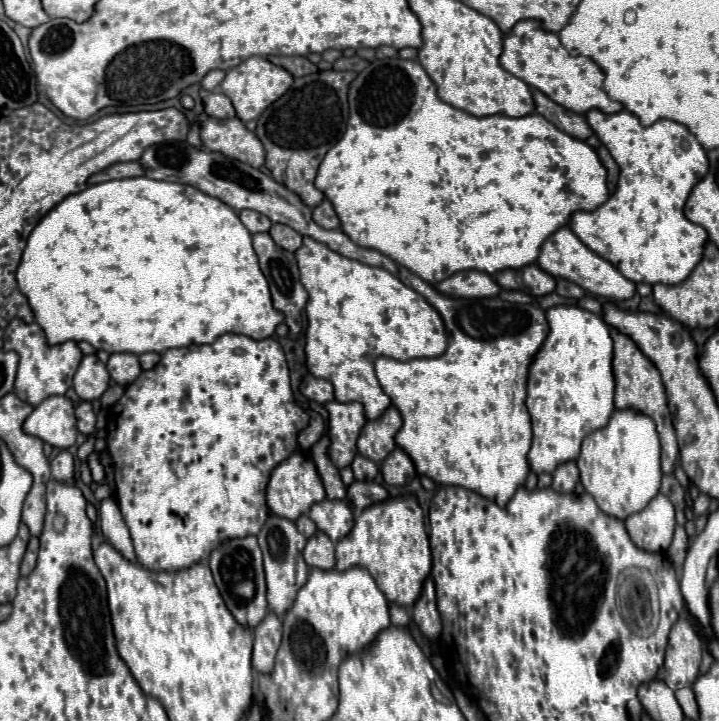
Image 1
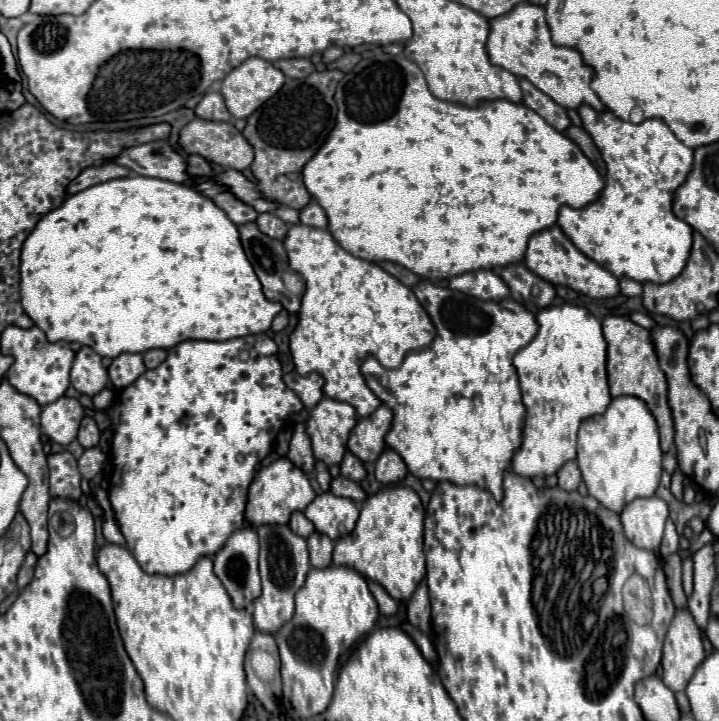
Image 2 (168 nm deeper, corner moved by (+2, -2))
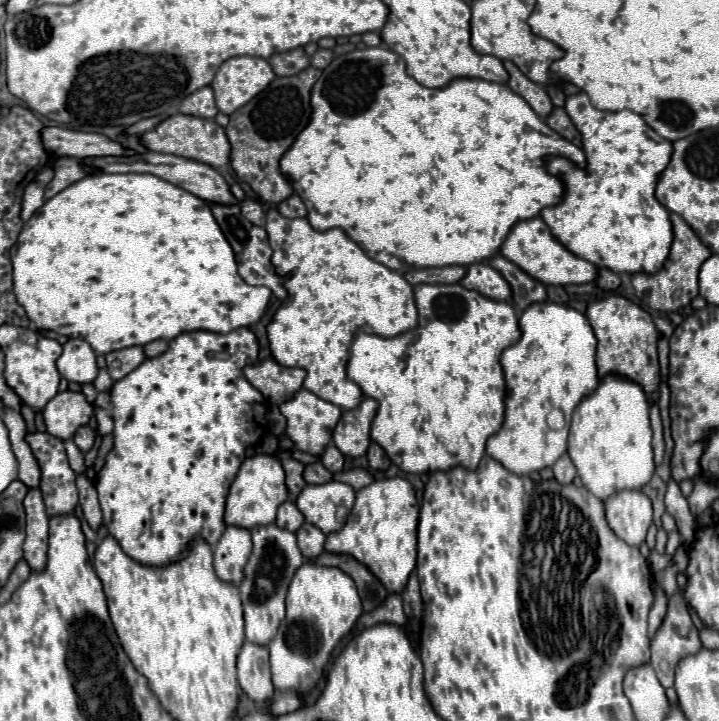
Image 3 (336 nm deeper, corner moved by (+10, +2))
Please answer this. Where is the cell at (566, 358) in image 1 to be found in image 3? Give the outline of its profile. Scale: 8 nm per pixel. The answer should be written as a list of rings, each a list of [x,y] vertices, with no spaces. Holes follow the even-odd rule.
[[[542,301],[530,305],[520,317],[522,337],[504,349],[500,363],[506,377],[506,419],[502,429],[486,443],[486,453],[500,461],[510,473],[528,475],[544,467],[552,467],[564,453],[568,441],[572,409],[580,403],[584,393],[592,393],[600,385],[596,373],[596,337],[590,321],[580,311],[565,304]]]

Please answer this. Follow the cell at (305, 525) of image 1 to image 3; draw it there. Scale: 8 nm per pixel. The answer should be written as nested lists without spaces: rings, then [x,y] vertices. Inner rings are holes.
[[[284,501],[278,507],[278,517],[276,517],[276,525],[288,531],[296,531],[300,529],[300,525],[304,523],[304,515],[298,511],[298,507],[292,501]]]

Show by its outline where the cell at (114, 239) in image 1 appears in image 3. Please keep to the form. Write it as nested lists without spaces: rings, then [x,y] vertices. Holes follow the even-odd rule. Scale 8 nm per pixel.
[[[124,173],[124,175],[86,175],[78,183],[66,187],[52,199],[48,199],[24,225],[12,253],[12,265],[14,265],[14,293],[18,303],[26,309],[28,319],[32,325],[40,331],[56,331],[64,337],[80,337],[92,345],[96,353],[110,353],[116,349],[126,349],[134,345],[146,345],[156,339],[170,341],[186,331],[212,331],[212,333],[230,333],[238,327],[248,327],[260,321],[260,317],[266,311],[266,305],[270,301],[272,291],[268,287],[250,287],[242,281],[238,275],[238,265],[232,253],[232,247],[228,245],[224,233],[216,225],[216,219],[212,217],[212,209],[206,201],[198,199],[196,195],[180,189],[178,185],[172,185],[156,175],[150,173]]]

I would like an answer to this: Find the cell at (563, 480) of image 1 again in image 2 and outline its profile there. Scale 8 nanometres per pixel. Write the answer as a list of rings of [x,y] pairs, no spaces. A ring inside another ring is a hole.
[[[568,461],[556,475],[558,475],[558,487],[568,489],[568,491],[578,489],[578,485],[582,481],[582,475],[580,475],[580,469],[578,469],[576,461]]]

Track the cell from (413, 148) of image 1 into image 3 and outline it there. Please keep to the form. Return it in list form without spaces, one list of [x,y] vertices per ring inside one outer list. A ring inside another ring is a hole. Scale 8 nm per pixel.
[[[366,47],[350,51],[342,57],[336,57],[320,75],[316,85],[312,87],[312,119],[308,127],[296,137],[292,149],[284,153],[280,161],[282,173],[288,177],[294,191],[300,195],[308,209],[308,221],[316,231],[328,231],[328,229],[342,229],[360,249],[372,257],[374,261],[380,261],[388,269],[394,271],[406,271],[406,269],[426,269],[426,267],[446,267],[446,265],[472,265],[482,263],[490,257],[494,257],[502,243],[506,241],[512,227],[520,221],[534,219],[540,215],[544,207],[558,205],[564,197],[564,181],[558,175],[548,173],[546,169],[546,157],[564,157],[572,161],[578,169],[586,169],[586,159],[582,149],[560,137],[556,131],[552,131],[542,117],[538,117],[532,107],[516,95],[512,89],[500,83],[490,83],[482,79],[454,79],[444,89],[426,89],[416,79],[412,79],[406,73],[404,59],[396,55],[394,51],[388,51],[386,47]]]

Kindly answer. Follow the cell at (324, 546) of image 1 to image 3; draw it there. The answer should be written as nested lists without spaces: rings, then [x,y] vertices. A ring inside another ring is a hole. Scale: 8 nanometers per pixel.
[[[304,523],[296,531],[296,537],[298,537],[298,547],[306,559],[316,559],[324,551],[326,535],[320,529],[316,529],[314,525]]]

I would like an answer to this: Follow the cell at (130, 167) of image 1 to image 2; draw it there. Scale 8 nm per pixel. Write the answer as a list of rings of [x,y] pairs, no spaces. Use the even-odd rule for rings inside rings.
[[[102,163],[102,165],[94,165],[94,167],[86,167],[76,179],[70,181],[70,185],[66,187],[66,193],[68,195],[74,195],[78,191],[84,191],[92,185],[98,185],[98,183],[104,183],[104,181],[110,181],[110,179],[118,179],[118,177],[128,177],[130,171],[124,169],[122,165],[116,165],[116,163]]]

